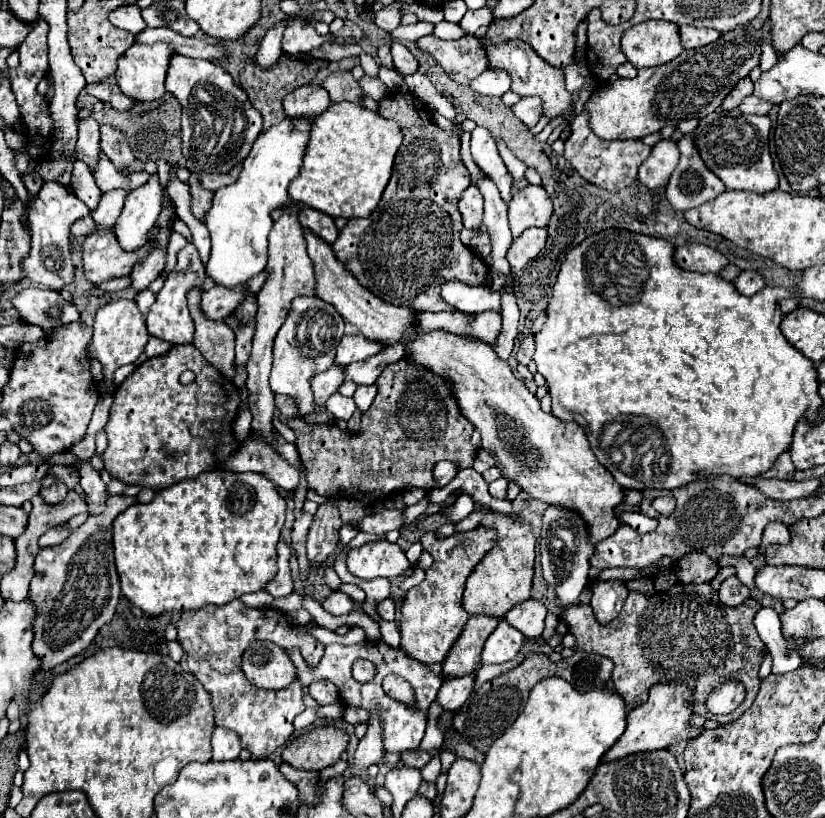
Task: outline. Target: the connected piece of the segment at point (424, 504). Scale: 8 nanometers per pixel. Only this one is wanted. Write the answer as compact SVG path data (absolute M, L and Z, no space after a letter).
M425 496L425 498L421 498L417 504L405 508L405 514L407 514L407 522L405 522L405 524L411 524L415 518L419 518L419 516L429 508L429 504L431 504L431 500Z

